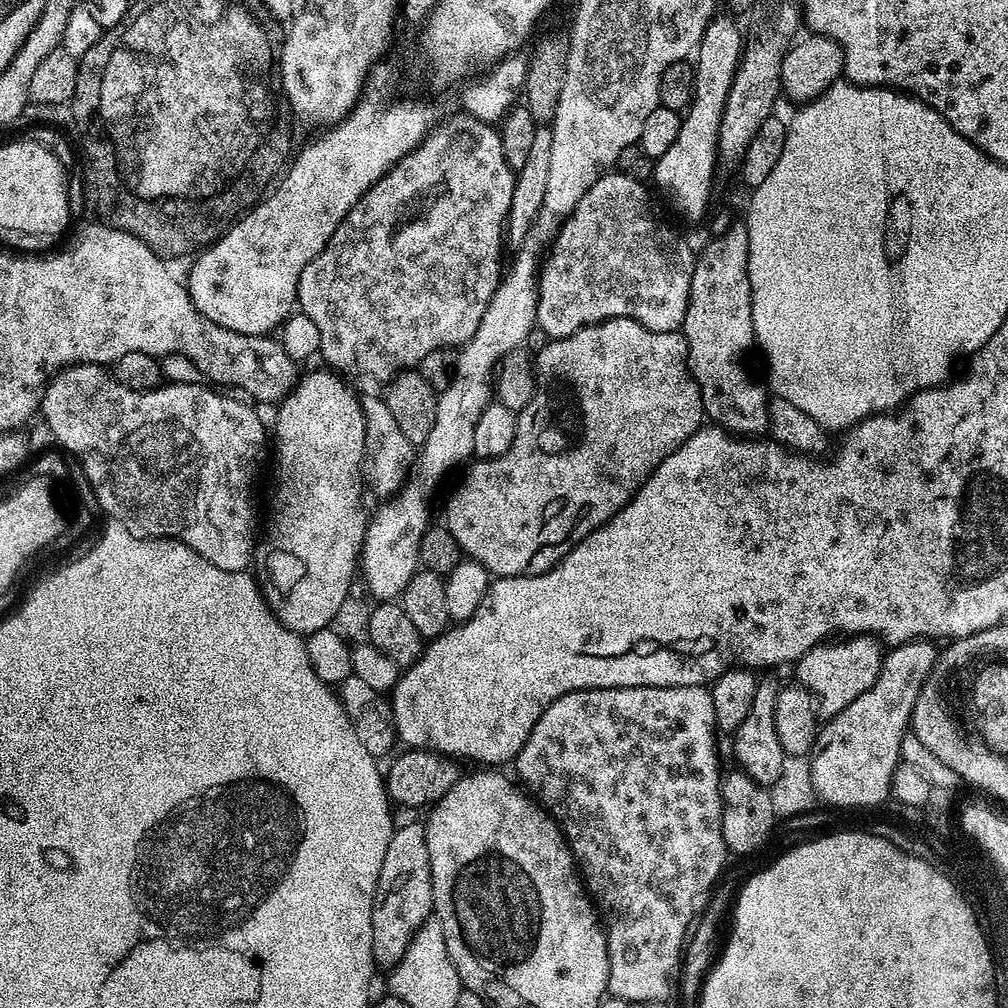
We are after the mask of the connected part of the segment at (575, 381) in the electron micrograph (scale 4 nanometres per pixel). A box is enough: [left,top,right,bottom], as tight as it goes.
[443,318,705,578]

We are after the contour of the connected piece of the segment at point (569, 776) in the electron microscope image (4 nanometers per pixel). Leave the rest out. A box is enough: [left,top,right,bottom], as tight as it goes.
[514,687,726,1006]

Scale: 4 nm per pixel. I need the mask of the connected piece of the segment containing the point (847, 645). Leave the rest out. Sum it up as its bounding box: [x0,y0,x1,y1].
[801,634,885,716]

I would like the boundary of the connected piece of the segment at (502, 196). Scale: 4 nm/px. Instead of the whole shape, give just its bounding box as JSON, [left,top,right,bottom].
[296,114,516,381]

